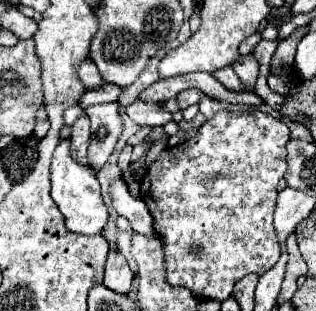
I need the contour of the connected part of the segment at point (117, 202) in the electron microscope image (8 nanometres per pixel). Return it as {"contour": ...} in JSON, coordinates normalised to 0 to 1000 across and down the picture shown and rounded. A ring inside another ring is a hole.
{"contour":[[[386,572],[361,579],[348,592],[348,643],[354,643],[354,669],[367,688],[405,701],[411,727],[424,746],[449,746],[468,759],[494,759],[487,733],[481,733],[481,695],[468,682],[468,669],[456,662],[456,650],[443,637],[418,637],[405,617],[405,598]]]}

